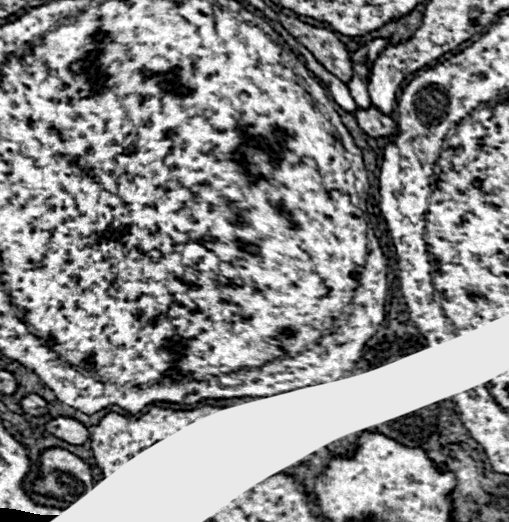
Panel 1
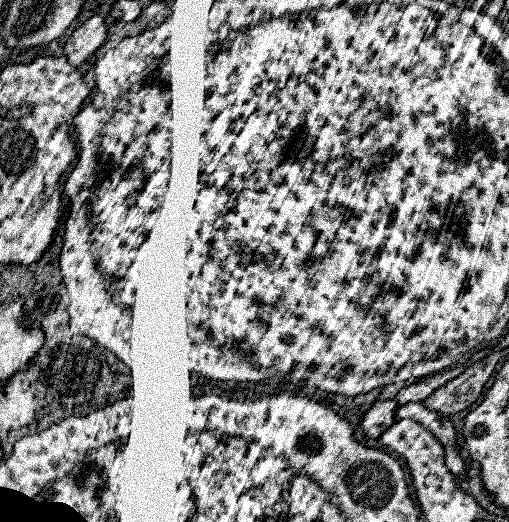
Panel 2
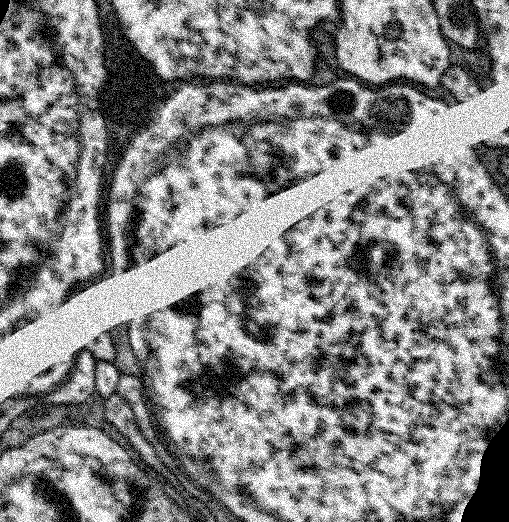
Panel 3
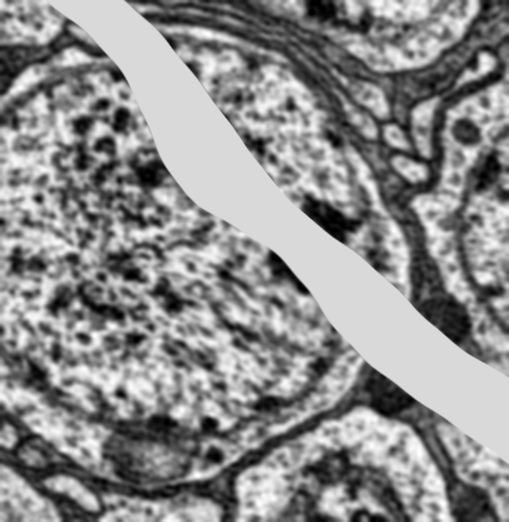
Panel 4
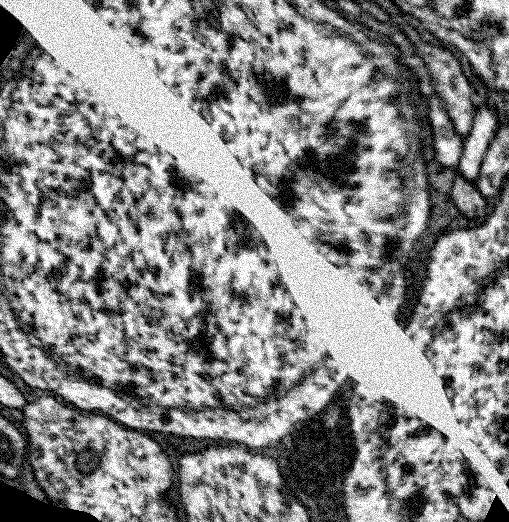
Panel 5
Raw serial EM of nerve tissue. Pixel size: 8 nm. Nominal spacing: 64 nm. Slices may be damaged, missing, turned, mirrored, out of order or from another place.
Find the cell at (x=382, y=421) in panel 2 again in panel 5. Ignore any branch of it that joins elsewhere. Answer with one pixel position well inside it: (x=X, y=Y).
(x=470, y=204)

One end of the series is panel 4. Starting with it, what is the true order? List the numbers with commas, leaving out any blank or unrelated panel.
4, 3, 5, 1, 2

